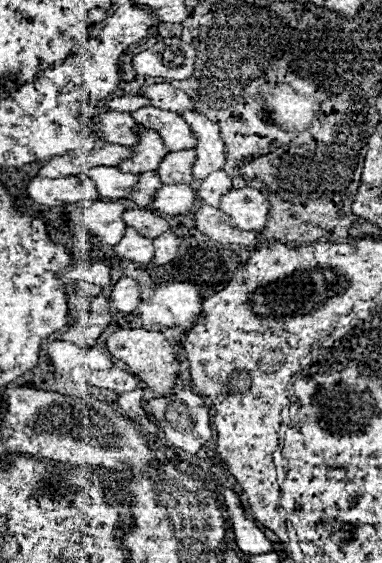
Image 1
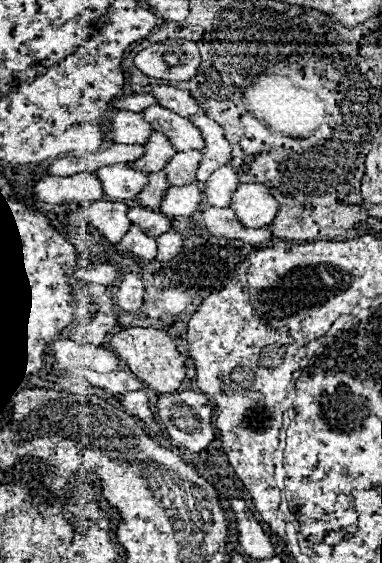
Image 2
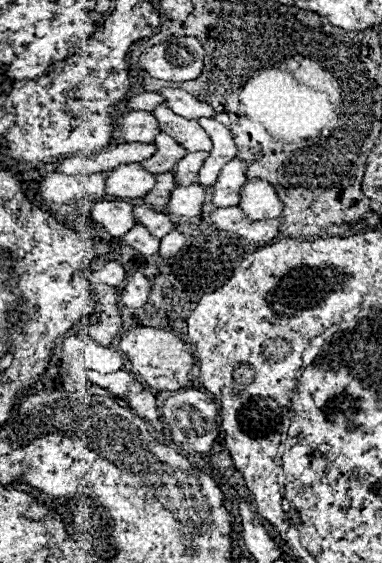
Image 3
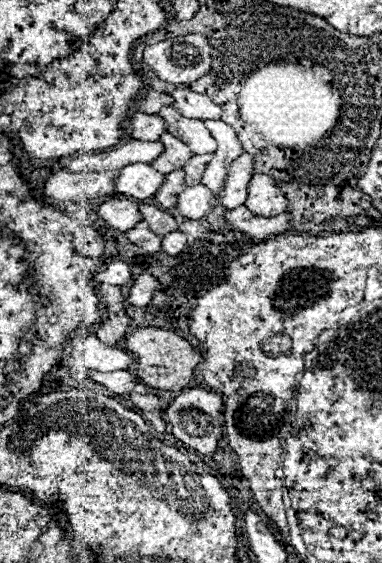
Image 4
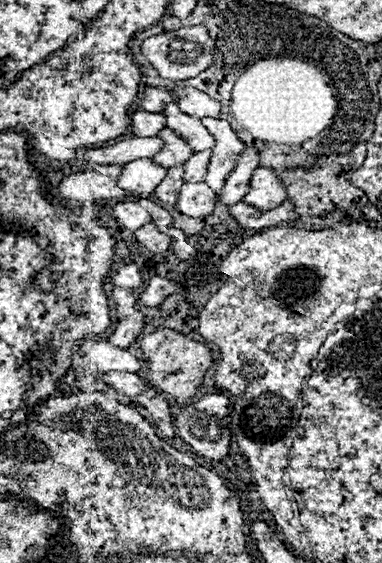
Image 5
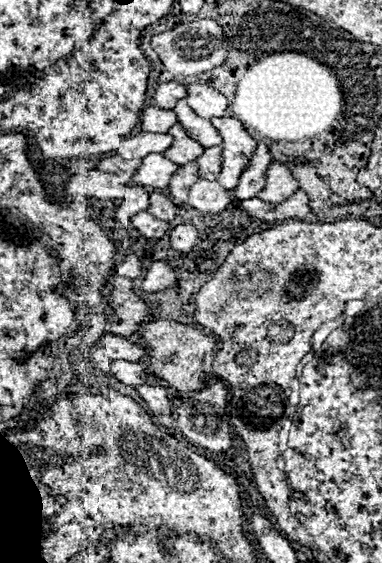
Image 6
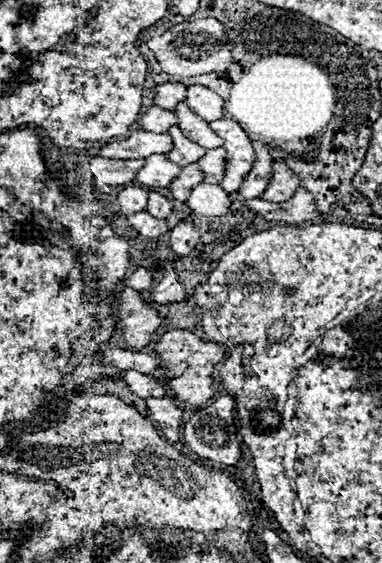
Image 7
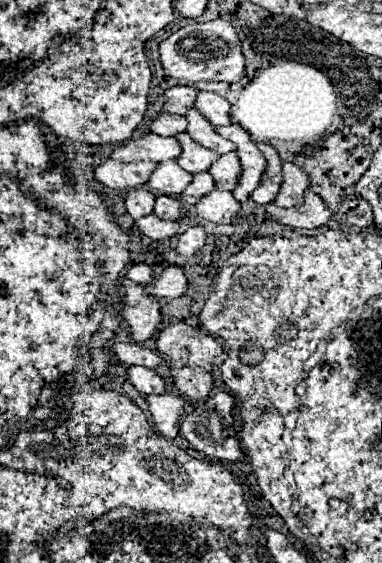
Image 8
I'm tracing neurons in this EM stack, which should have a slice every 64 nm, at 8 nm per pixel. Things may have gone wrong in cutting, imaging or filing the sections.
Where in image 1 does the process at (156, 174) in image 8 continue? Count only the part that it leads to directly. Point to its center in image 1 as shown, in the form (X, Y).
(112, 183)

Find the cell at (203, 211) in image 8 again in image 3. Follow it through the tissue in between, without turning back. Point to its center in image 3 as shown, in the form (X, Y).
(188, 201)

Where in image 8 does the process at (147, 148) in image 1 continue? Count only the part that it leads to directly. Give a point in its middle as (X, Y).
(195, 160)

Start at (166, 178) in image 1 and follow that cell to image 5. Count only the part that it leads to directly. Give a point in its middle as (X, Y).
(194, 169)

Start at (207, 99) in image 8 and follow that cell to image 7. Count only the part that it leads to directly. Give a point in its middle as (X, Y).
(207, 105)

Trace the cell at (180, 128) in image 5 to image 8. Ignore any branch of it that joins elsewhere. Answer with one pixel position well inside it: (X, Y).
(199, 128)

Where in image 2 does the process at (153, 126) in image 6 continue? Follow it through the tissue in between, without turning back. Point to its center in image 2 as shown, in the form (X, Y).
(125, 127)

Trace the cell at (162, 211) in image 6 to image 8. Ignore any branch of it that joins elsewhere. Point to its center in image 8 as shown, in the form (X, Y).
(169, 209)

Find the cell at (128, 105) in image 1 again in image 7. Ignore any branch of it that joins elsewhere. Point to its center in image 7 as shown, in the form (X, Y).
(169, 95)

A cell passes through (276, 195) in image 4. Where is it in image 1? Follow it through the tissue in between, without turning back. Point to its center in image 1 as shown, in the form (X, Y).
(250, 210)

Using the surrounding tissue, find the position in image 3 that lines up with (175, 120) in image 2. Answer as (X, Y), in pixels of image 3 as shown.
(175, 120)

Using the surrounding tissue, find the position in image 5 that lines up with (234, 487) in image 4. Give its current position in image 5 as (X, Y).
(240, 491)

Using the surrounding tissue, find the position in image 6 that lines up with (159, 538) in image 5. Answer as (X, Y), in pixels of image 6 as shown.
(153, 527)

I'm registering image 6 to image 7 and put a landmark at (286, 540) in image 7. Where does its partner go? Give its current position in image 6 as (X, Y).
(281, 528)

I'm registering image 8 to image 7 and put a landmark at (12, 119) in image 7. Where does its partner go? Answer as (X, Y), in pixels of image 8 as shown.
(7, 114)

